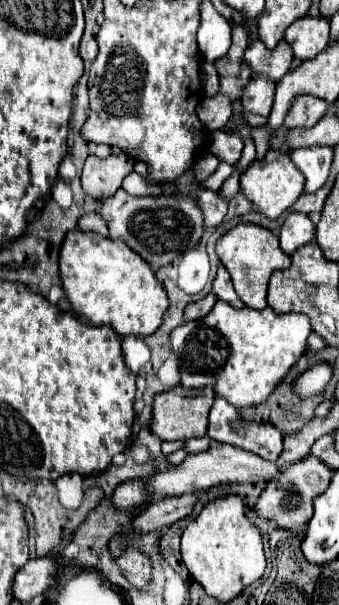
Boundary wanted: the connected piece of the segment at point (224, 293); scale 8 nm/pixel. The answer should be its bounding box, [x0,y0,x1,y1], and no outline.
[213,266,245,308]

